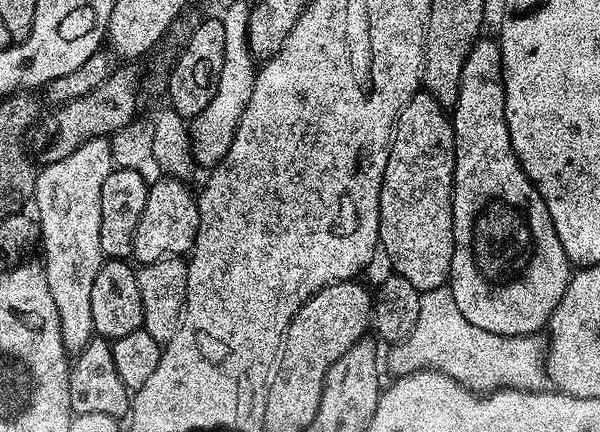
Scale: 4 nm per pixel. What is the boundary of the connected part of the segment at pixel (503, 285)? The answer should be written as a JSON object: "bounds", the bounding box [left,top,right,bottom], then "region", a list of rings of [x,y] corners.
{"bounds":[448,38,572,336],"region":[[[479,38],[468,50],[468,58],[464,62],[464,70],[460,78],[460,90],[452,109],[454,125],[454,253],[450,267],[448,287],[452,298],[456,298],[456,306],[460,306],[460,314],[472,322],[472,326],[480,326],[480,330],[492,330],[492,334],[505,336],[533,336],[541,333],[549,325],[552,310],[564,298],[564,290],[572,275],[572,265],[568,254],[564,254],[564,246],[560,242],[560,234],[556,234],[556,226],[552,226],[552,214],[548,214],[548,206],[544,198],[536,190],[536,186],[524,174],[516,154],[512,150],[512,142],[508,134],[506,121],[506,91],[504,90],[504,74],[502,73],[502,46],[497,39]]]}

